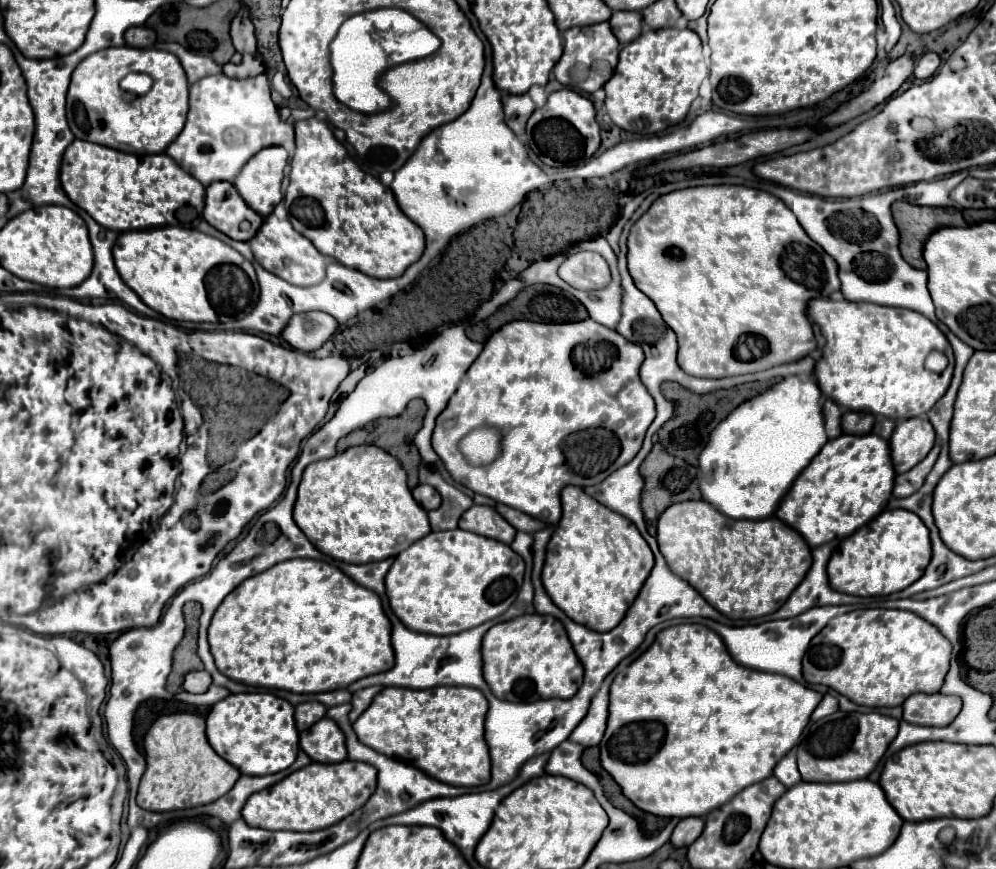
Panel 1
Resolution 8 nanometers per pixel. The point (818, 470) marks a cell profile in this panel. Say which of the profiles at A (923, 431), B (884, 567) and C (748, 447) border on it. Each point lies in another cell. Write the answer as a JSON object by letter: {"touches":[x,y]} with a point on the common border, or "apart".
{"A":{"touches":[891,457]},"B":{"touches":[864,525]},"C":{"touches":[798,475]}}

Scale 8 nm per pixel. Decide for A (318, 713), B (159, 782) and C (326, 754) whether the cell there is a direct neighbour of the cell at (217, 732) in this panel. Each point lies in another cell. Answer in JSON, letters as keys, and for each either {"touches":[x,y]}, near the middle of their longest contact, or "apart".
{"A":{"touches":[294,720]},"B":{"touches":[217,752]},"C":{"touches":[299,740]}}

